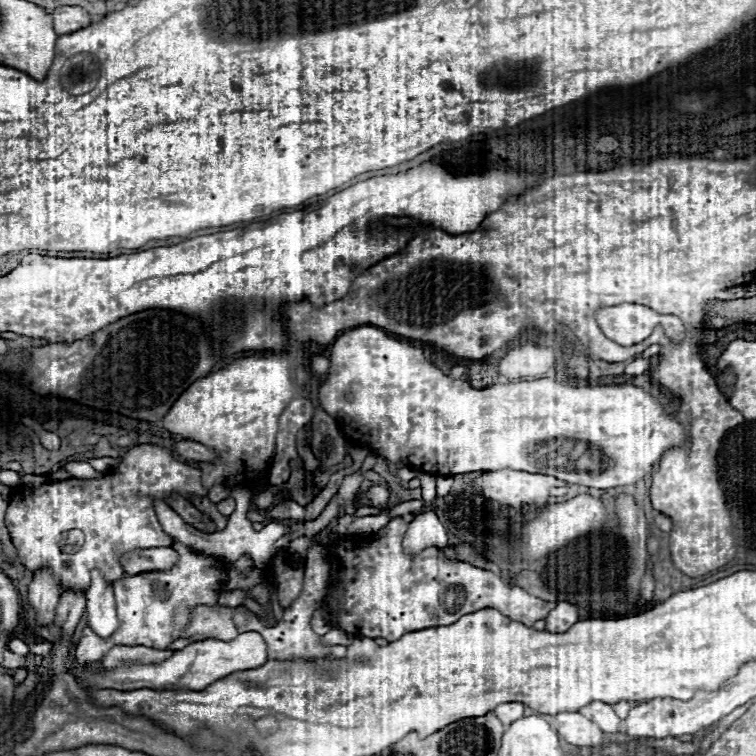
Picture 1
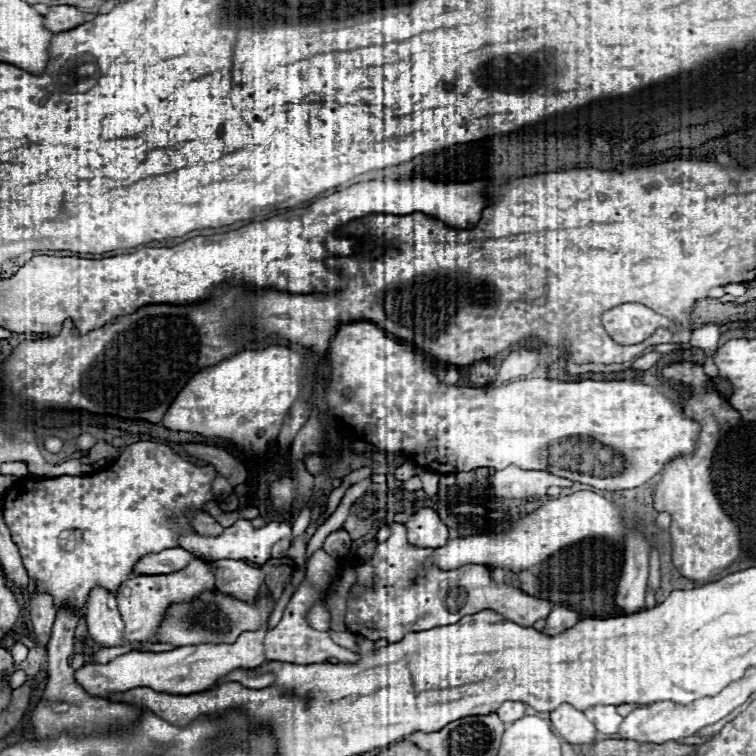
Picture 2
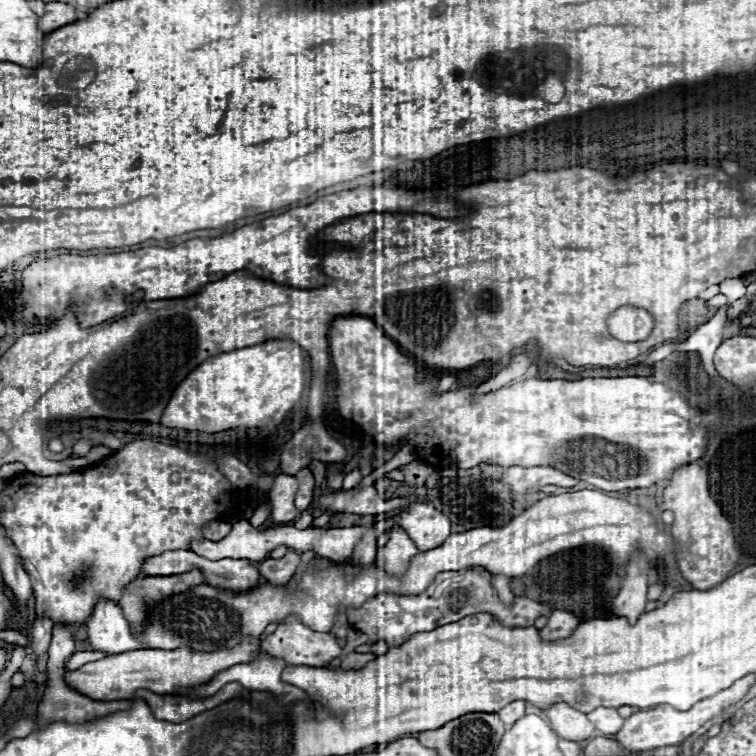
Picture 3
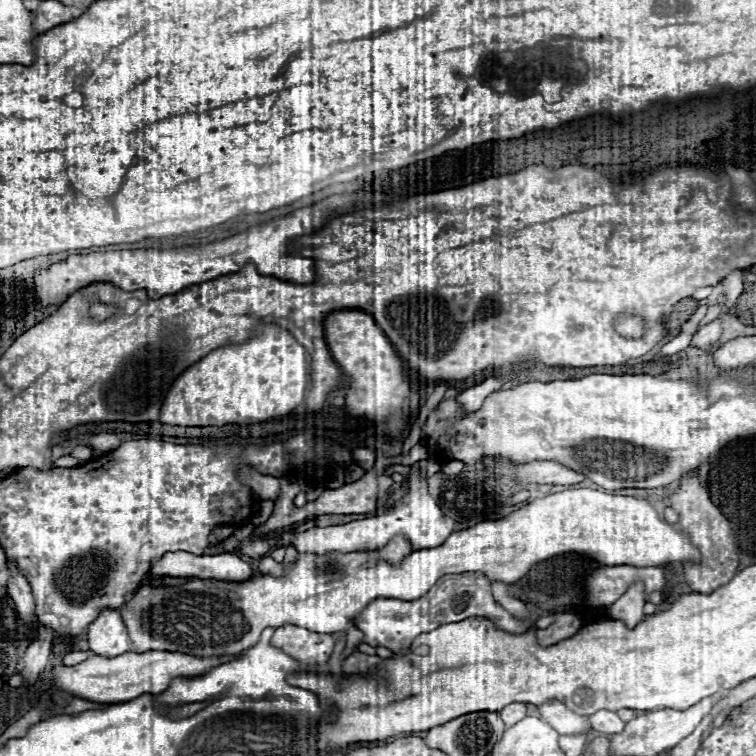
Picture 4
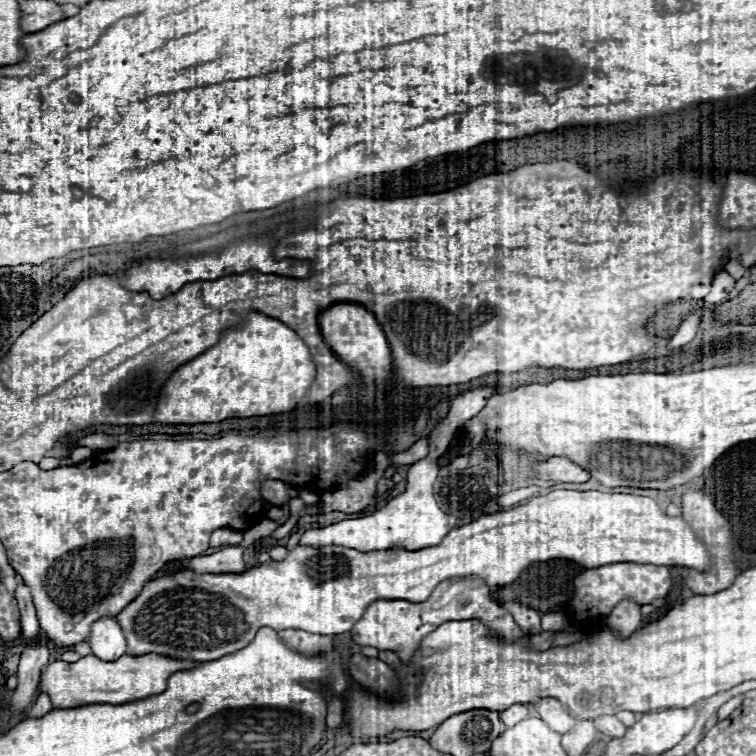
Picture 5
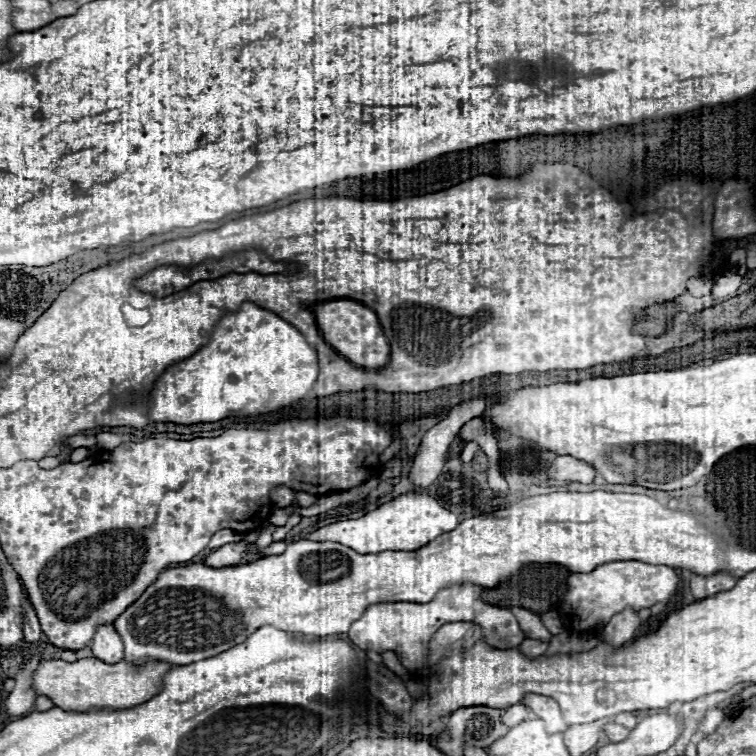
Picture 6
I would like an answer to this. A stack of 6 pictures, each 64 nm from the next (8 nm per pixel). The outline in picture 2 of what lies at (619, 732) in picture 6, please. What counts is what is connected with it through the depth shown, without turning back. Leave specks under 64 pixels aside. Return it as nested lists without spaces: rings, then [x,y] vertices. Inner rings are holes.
[[[592,706],[584,714],[596,724],[598,732],[602,734],[616,734],[622,724],[622,716],[616,712],[616,706]]]

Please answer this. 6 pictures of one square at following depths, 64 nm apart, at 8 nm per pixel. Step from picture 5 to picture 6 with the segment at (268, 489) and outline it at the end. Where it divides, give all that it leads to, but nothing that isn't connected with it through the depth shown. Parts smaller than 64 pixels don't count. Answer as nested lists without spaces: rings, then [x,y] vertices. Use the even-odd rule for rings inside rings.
[[[276,486],[274,490],[270,490],[270,500],[276,508],[288,508],[294,500],[294,492],[286,486]]]

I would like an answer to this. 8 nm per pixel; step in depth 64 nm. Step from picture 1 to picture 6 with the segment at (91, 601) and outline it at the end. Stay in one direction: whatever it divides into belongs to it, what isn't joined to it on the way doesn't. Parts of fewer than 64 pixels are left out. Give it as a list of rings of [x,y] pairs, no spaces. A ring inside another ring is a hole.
[[[104,624],[104,626],[96,628],[90,648],[94,652],[94,658],[98,658],[106,664],[114,664],[124,656],[124,642],[112,624]]]

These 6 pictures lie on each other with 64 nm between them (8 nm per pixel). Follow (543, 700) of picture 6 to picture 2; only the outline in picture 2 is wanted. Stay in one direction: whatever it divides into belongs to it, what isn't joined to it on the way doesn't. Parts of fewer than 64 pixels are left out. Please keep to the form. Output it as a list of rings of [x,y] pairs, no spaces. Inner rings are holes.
[[[564,704],[550,712],[550,722],[568,744],[590,744],[598,740],[596,726],[584,716],[584,712],[574,710],[572,706]]]

